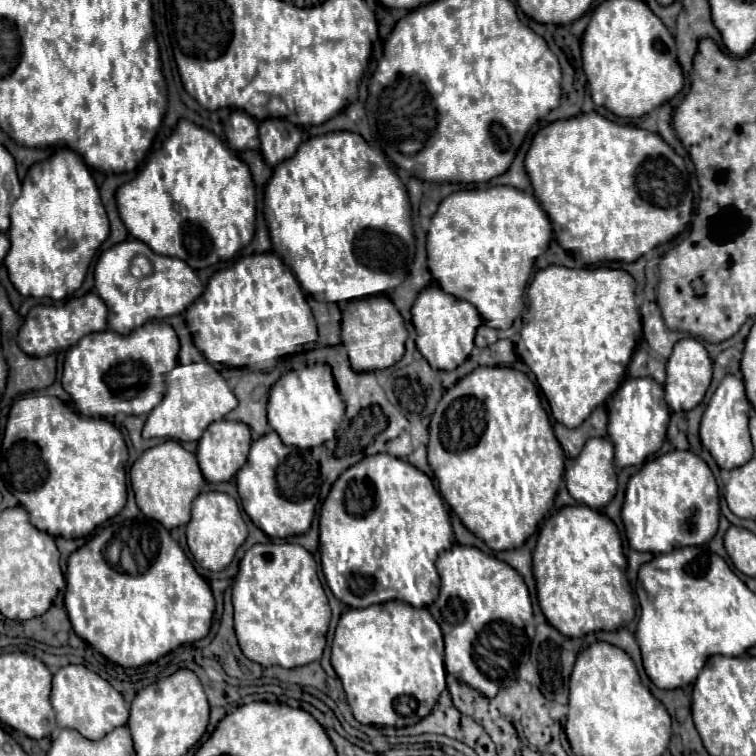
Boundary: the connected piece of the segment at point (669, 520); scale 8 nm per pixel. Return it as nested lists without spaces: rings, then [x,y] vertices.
[[[671,451],[649,463],[629,479],[623,525],[635,551],[667,553],[675,547],[707,545],[719,527],[719,489],[707,463],[691,451]]]

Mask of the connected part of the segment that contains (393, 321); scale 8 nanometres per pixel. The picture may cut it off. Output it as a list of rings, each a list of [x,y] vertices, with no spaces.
[[[365,297],[345,305],[341,341],[349,353],[353,371],[377,371],[395,365],[405,353],[405,339],[407,329],[403,317],[387,297]]]

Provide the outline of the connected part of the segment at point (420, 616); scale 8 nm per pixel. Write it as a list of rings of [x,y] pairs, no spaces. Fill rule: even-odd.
[[[387,601],[367,609],[347,609],[335,629],[331,663],[343,683],[355,719],[363,725],[379,727],[407,727],[421,721],[435,707],[447,677],[443,665],[443,635],[437,621],[427,609],[415,609],[401,601]]]

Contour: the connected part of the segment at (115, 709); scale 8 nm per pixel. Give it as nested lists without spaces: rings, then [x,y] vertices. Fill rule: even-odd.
[[[83,665],[61,667],[53,675],[53,709],[57,713],[57,723],[61,729],[75,729],[87,739],[101,739],[115,727],[121,727],[129,719],[129,707],[121,693],[115,691],[105,679],[89,671]]]

